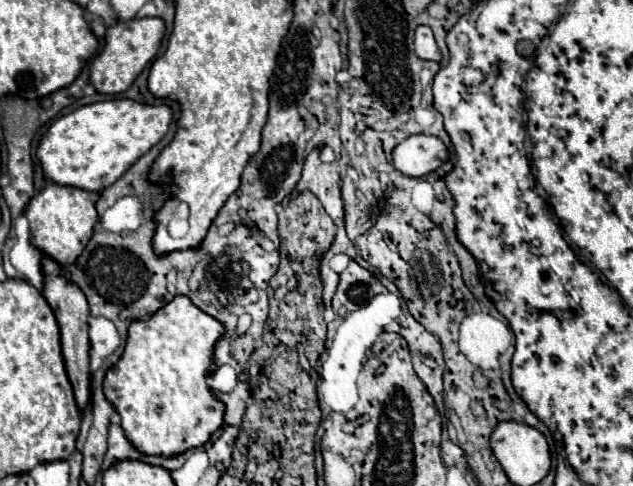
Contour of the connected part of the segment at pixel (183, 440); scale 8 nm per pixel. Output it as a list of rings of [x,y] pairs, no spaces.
[[[177,294],[147,320],[133,320],[119,362],[107,370],[103,390],[121,414],[129,442],[143,454],[173,456],[203,446],[223,424],[225,404],[213,396],[205,378],[225,326]]]

